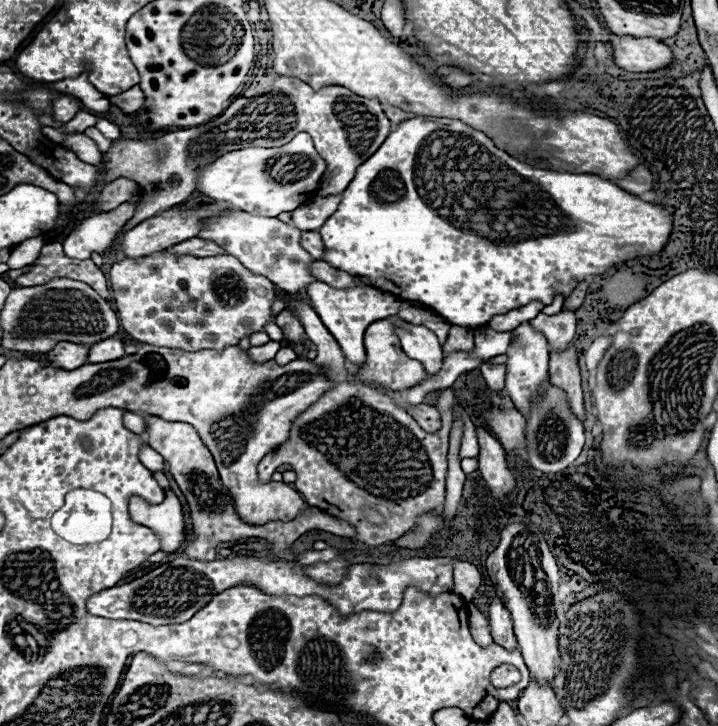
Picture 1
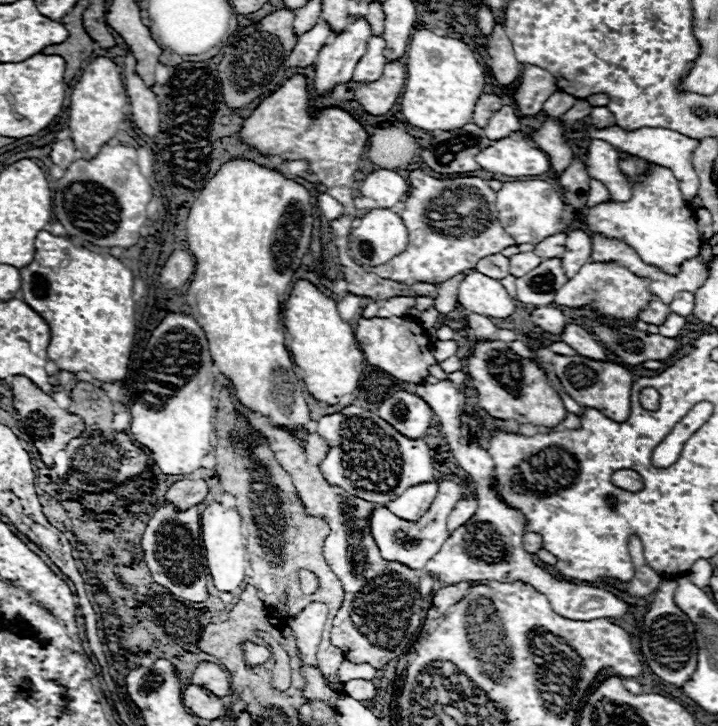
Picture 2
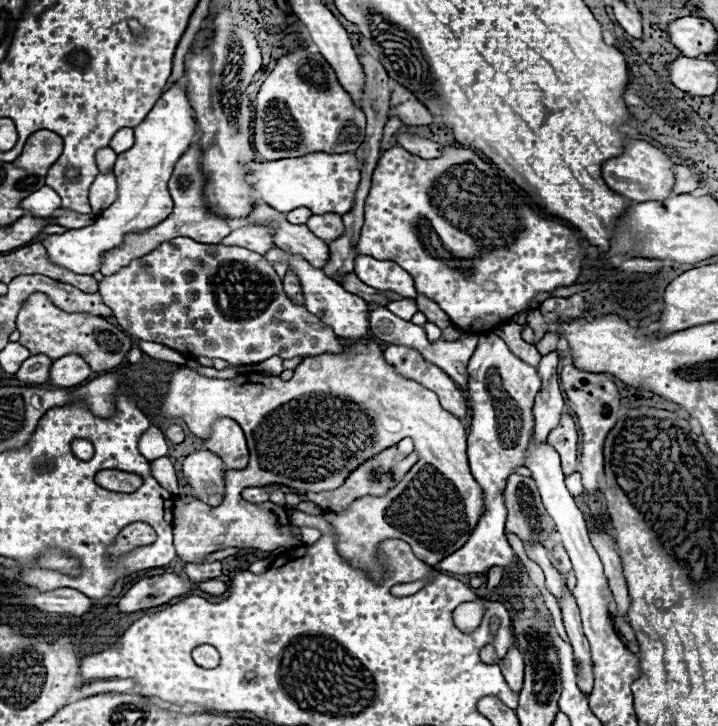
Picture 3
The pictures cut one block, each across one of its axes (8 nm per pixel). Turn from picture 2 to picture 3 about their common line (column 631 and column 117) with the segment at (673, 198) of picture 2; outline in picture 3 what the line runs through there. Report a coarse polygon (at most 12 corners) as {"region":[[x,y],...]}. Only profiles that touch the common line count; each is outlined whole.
{"region":[[172,84],[118,154],[118,200],[42,240],[76,274],[172,212],[166,182],[196,136]]}

